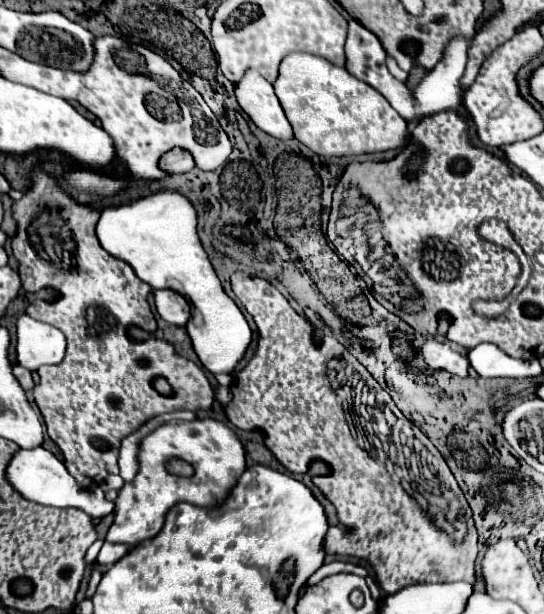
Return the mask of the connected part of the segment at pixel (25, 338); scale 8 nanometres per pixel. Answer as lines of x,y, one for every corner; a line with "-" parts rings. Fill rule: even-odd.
27,313
17,321
17,363
29,371
39,365
55,365
65,355
65,337
59,329
31,319

